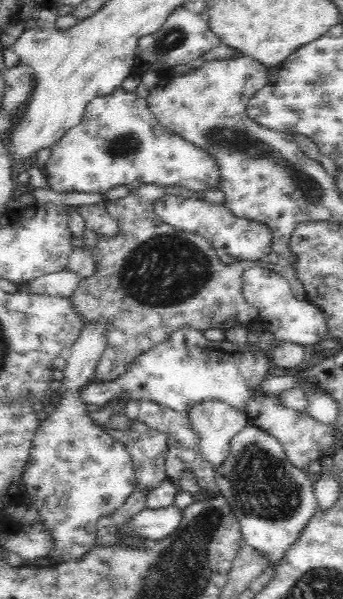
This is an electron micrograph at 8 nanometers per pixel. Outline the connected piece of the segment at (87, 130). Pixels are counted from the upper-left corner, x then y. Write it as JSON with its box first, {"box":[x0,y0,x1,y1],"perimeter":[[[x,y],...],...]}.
{"box":[42,87,219,195],"perimeter":[[[122,87],[111,94],[91,100],[87,104],[83,121],[50,150],[51,157],[42,170],[51,189],[59,193],[87,192],[103,195],[112,188],[127,187],[135,181],[142,185],[180,187],[191,193],[215,190],[219,186],[219,171],[215,159],[183,138],[163,129],[153,117],[147,101]]]}

